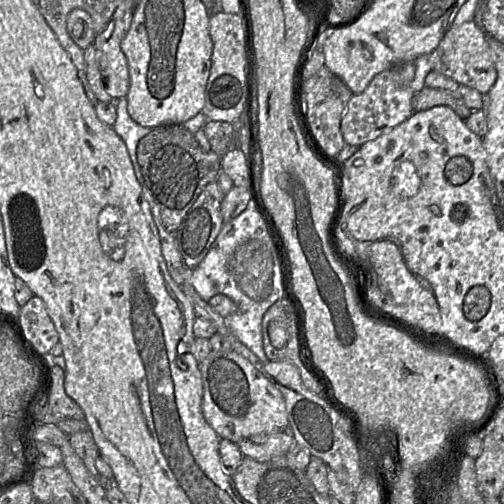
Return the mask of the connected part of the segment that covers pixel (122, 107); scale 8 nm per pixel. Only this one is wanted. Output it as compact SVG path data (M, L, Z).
M126 96L115 100L117 100L117 118L112 127L127 147L138 182L140 185L144 185L144 177L137 161L136 149L139 140L146 136L152 129L140 126L129 116Z

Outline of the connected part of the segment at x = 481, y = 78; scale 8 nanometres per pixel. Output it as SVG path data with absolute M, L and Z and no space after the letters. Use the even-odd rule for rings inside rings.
M465 22L458 27L450 27L434 52L434 69L455 82L473 88L485 95L495 84L497 70L496 55L489 46L483 32L473 22Z

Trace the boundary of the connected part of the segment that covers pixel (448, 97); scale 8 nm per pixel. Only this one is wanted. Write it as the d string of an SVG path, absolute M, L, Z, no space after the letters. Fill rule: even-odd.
M424 87L421 91L413 95L411 106L413 112L427 110L435 106L448 106L462 120L469 117L472 112L462 100L449 92L428 87Z

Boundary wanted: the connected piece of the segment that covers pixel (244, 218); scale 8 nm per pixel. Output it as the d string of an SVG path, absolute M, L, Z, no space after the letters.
M250 199L242 213L223 224L204 259L192 270L190 283L206 302L217 294L232 299L238 310L224 318L225 327L262 362L270 362L263 349L261 322L266 311L285 296L283 261L276 236L256 200Z

